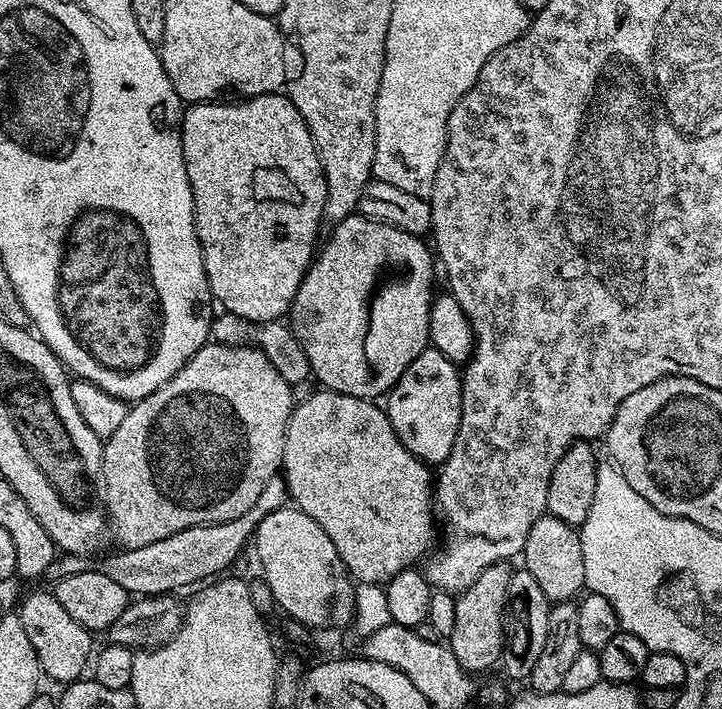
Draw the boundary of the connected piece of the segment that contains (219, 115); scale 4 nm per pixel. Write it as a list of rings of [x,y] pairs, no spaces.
[[[271,92],[232,102],[236,104],[224,103],[228,102],[193,103],[180,122],[184,165],[194,198],[196,237],[213,301],[225,312],[266,323],[289,315],[292,299],[314,259],[316,235],[324,220],[326,178],[314,138],[287,95]]]

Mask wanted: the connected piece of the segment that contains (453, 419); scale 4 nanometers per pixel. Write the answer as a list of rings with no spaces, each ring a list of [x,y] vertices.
[[[429,346],[422,354],[418,354],[418,358],[414,358],[414,362],[410,362],[410,366],[406,366],[402,378],[398,378],[395,386],[386,393],[386,411],[402,446],[406,446],[410,454],[414,454],[429,466],[443,464],[454,446],[454,438],[458,438],[462,418],[461,375],[461,369],[457,365],[448,361],[438,349]]]

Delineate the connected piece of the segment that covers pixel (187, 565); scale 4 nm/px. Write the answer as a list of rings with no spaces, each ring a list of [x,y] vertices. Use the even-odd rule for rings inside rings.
[[[282,476],[266,482],[258,500],[242,514],[240,519],[230,522],[203,524],[178,531],[149,546],[130,548],[112,557],[106,557],[98,570],[122,586],[132,596],[169,595],[178,588],[188,586],[226,569],[240,554],[244,546],[253,539],[256,528],[268,514],[287,505],[288,484]]]

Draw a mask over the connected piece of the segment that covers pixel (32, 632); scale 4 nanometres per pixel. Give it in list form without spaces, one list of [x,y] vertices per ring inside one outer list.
[[[55,591],[30,593],[21,602],[18,613],[47,679],[49,676],[50,679],[57,680],[60,686],[67,686],[72,681],[81,679],[89,671],[90,661],[94,656],[93,633],[74,622],[74,618],[70,618],[70,613],[64,609],[62,602],[58,602]]]

